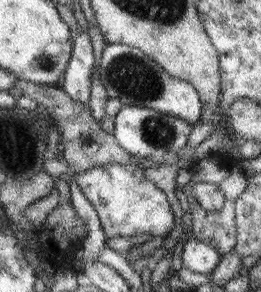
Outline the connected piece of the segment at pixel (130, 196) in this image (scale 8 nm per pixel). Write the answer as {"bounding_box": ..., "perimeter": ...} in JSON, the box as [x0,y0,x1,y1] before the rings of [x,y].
{"bounding_box":[74,164,173,237],"perimeter":[[[107,164],[74,175],[77,185],[98,212],[101,227],[110,237],[131,237],[149,233],[151,237],[167,237],[173,227],[173,210],[167,196],[155,183],[147,181],[144,168],[134,164]]]}

